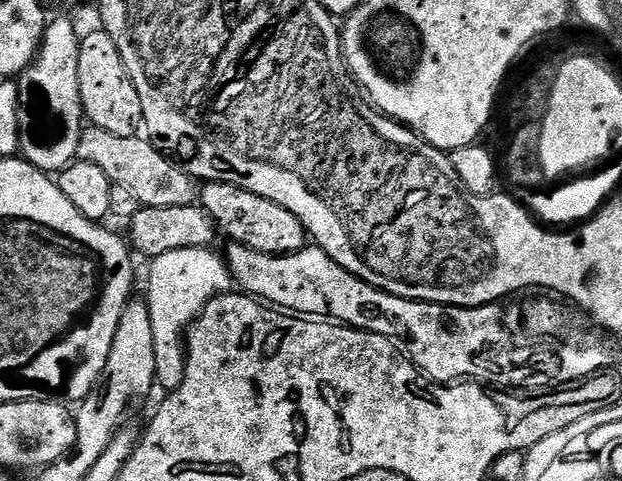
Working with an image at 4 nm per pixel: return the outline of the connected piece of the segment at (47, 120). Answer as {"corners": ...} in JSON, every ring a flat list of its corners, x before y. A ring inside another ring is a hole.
{"corners":[[57,18,45,27,37,56,16,79,20,157,36,170,60,172,77,158,79,136,86,121,79,92,81,38,69,18]]}

